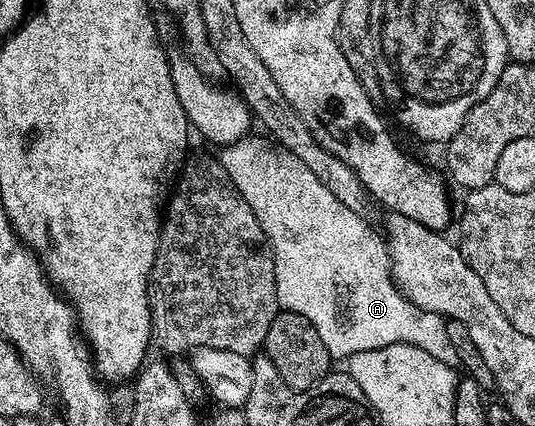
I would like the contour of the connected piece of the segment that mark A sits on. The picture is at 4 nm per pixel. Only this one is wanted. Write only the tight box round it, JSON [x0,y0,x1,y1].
[219,134,460,369]

